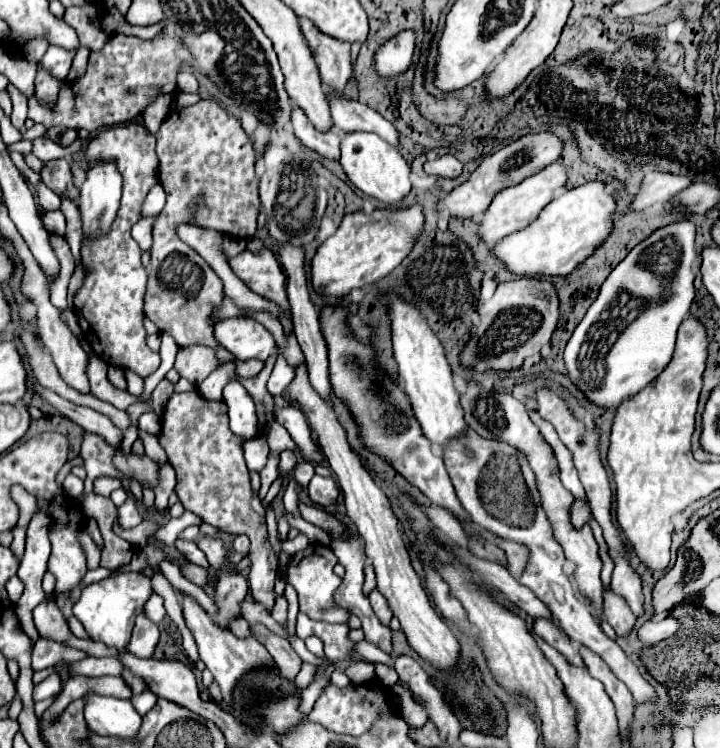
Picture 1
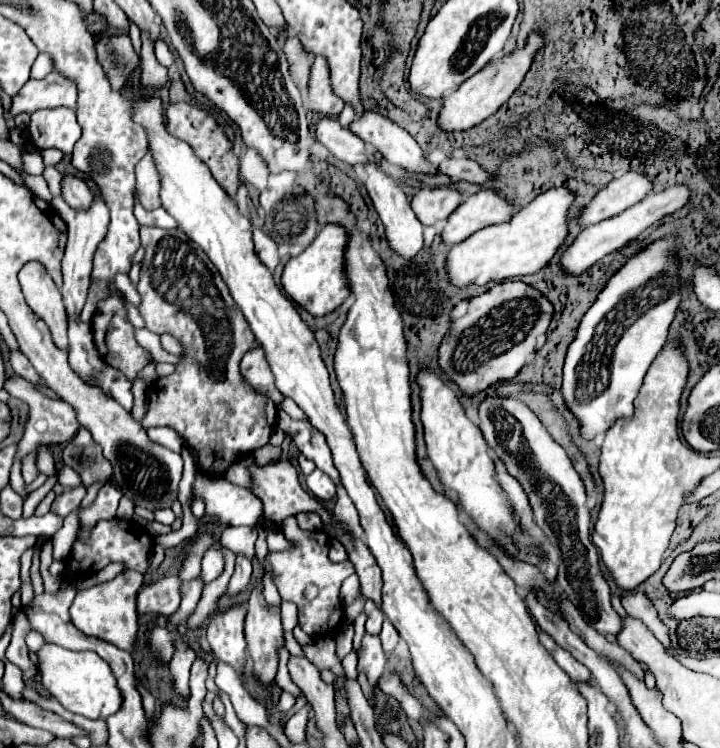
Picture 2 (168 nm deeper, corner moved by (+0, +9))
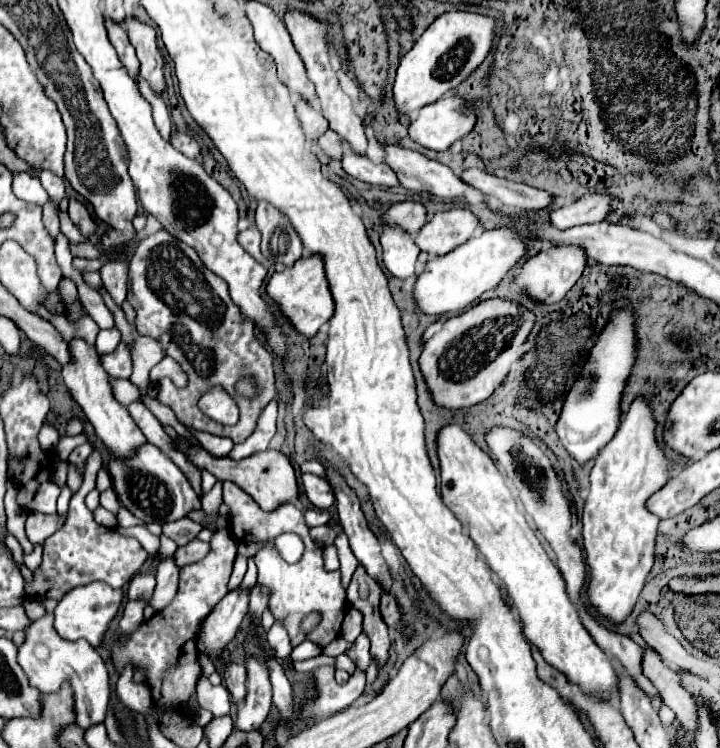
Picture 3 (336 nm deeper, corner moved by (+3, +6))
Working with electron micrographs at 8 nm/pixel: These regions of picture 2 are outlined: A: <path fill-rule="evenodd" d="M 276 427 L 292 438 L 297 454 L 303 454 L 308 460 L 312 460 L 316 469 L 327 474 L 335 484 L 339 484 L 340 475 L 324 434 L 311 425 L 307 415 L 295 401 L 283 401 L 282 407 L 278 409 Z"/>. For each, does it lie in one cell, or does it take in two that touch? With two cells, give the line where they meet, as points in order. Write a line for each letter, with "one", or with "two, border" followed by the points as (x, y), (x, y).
A: two, border (281, 407), (292, 419), (307, 419)

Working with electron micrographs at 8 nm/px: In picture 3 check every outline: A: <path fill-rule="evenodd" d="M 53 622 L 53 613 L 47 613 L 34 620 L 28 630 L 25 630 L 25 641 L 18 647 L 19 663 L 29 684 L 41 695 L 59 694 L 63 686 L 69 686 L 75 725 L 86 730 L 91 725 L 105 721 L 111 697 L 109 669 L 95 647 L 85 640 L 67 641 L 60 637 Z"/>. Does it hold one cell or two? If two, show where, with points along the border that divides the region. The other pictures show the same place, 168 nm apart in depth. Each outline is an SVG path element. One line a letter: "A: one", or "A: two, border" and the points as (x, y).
A: one

